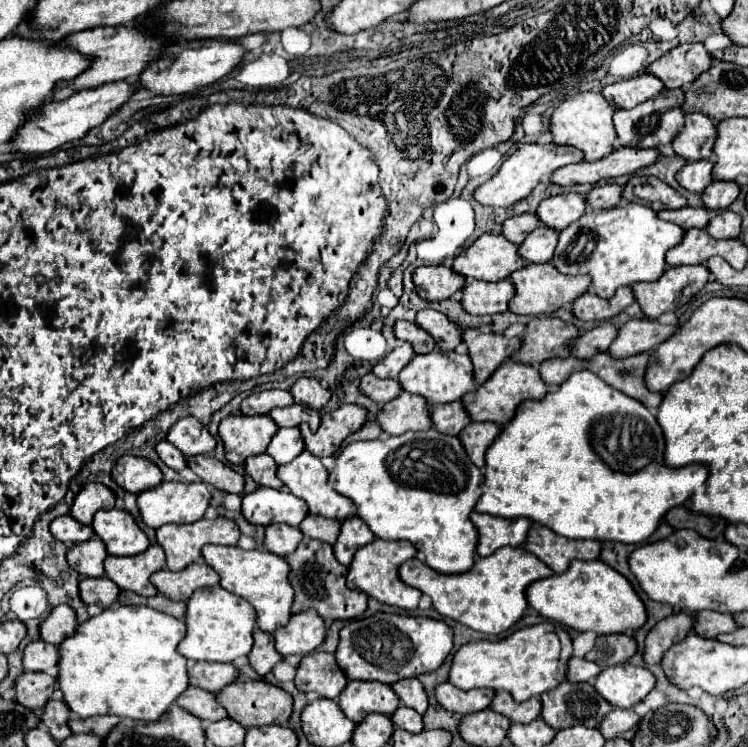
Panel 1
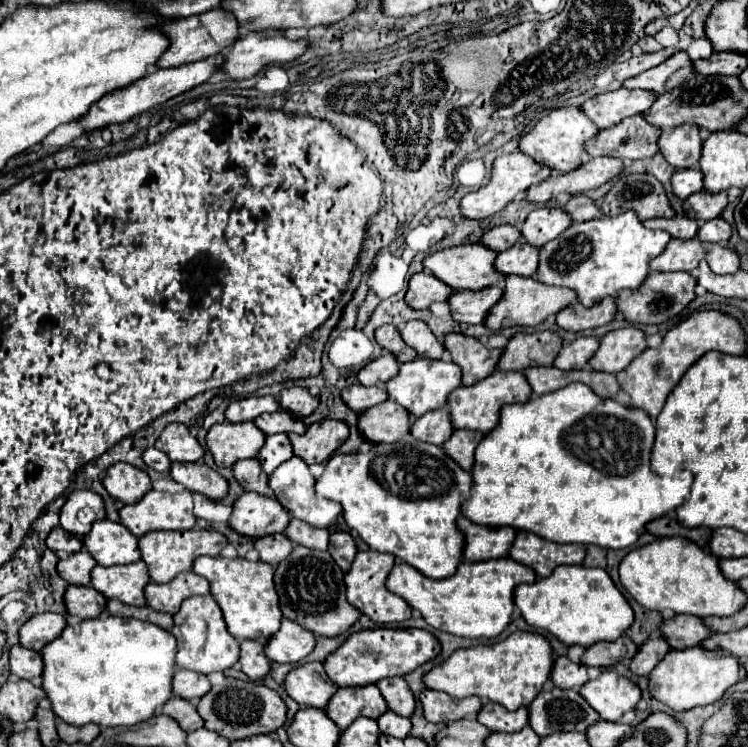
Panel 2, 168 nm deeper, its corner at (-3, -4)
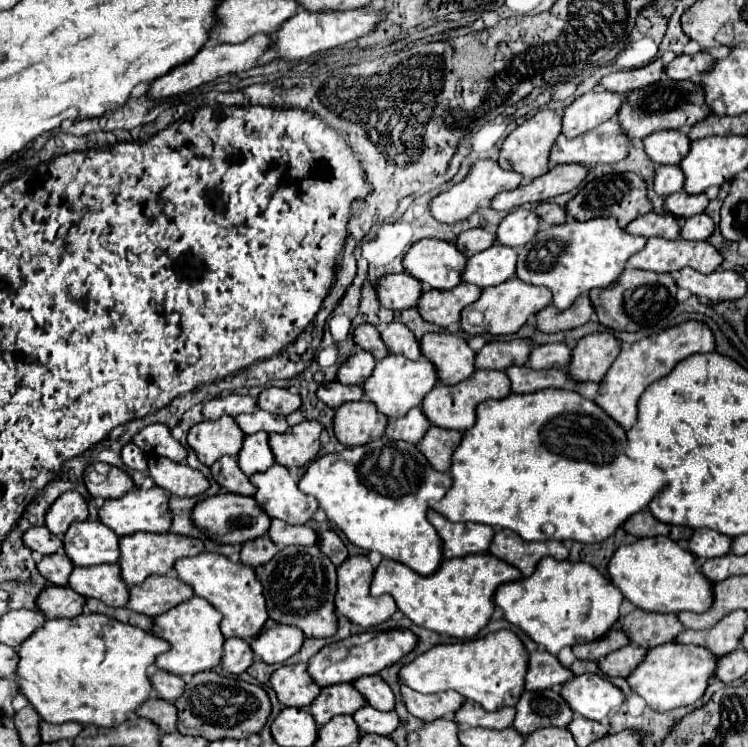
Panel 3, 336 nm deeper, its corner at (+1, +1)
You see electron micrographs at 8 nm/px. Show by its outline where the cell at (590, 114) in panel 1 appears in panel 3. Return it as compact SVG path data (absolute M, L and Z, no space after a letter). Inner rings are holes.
M548 108L538 110L532 118L528 118L524 124L520 124L514 132L510 132L506 136L506 140L502 142L502 148L500 148L498 164L504 170L512 170L512 172L522 174L524 180L532 180L532 178L538 178L538 176L546 174L546 170L550 168L548 152L550 152L550 146L554 144L554 138L562 130L560 126L562 126L562 120L560 120L558 112L548 110Z

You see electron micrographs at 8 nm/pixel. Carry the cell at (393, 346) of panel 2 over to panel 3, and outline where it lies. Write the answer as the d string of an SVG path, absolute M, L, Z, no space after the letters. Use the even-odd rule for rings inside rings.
M362 324L354 330L354 344L370 352L376 360L382 360L388 356L386 346L382 346L382 338L378 338L378 330L372 324Z

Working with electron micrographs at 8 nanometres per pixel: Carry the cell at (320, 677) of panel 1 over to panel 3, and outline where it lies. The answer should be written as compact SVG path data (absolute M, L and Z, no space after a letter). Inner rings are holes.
M304 662L278 668L272 674L270 684L282 706L304 708L304 706L310 706L310 702L320 694L320 688L310 678Z

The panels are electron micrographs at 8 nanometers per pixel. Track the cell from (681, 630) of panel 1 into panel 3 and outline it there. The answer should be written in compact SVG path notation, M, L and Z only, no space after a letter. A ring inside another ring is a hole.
M628 644L622 650L616 650L616 652L608 654L606 658L602 658L598 662L598 668L606 676L622 676L622 678L626 678L626 676L632 674L634 666L638 666L638 662L642 662L646 652L648 650L642 650L640 646Z

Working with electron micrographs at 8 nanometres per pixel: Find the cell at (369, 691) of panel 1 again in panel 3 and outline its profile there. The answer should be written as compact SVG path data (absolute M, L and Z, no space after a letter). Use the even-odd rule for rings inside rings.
M326 686L320 690L318 698L310 704L310 714L316 720L316 724L326 724L332 716L338 714L354 714L354 710L362 708L366 704L366 700L362 698L362 694L358 694L358 690L354 690L354 686Z

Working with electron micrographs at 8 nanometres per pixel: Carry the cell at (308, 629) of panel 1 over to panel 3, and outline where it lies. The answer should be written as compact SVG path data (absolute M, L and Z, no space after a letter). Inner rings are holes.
M266 620L260 634L250 642L250 648L262 662L282 664L300 650L302 642L304 634L296 626Z

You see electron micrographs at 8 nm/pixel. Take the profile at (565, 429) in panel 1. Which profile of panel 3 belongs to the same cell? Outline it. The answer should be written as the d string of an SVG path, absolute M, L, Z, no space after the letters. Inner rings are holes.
M546 388L546 390L532 392L532 394L510 394L508 398L502 398L502 400L480 402L476 406L476 422L472 428L468 428L462 434L460 444L454 448L452 466L448 472L452 476L452 486L448 488L446 496L440 502L430 504L432 510L442 514L450 522L480 522L480 524L488 524L488 526L508 528L528 542L548 540L548 536L542 532L542 526L546 522L556 526L552 540L560 540L560 542L562 540L576 540L576 542L584 542L584 544L602 542L608 536L612 536L616 532L616 528L622 526L622 522L626 522L626 518L630 518L634 512L646 508L650 498L654 498L654 494L658 494L658 490L662 490L662 486L666 484L662 470L658 470L658 468L636 468L636 462L632 462L626 456L626 432L606 412L602 412L592 400L582 398L578 392L556 390L556 388Z

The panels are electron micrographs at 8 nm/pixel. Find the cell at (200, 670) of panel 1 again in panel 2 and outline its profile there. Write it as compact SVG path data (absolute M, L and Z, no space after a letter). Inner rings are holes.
M178 669L174 673L172 687L174 687L174 693L182 699L200 699L202 695L206 695L212 689L206 675L188 671L188 669Z

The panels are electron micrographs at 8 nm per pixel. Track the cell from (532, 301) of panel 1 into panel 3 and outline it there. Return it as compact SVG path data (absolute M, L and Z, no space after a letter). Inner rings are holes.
M510 278L498 286L492 286L492 288L486 288L482 290L480 298L466 306L462 310L462 316L460 316L460 326L462 330L468 334L468 336L480 336L480 334L492 334L492 336L504 336L504 334L514 334L520 330L520 326L526 324L528 316L530 314L536 314L538 310L542 310L544 306L550 304L550 292L542 286L530 286L530 284L524 284L522 280L518 278ZM470 312L480 312L482 314L482 322L480 324L472 324L470 322Z

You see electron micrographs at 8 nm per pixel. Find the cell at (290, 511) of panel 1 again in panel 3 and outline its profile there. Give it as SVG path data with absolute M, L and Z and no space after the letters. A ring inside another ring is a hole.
M216 494L212 498L200 500L192 508L192 524L206 532L218 544L244 544L258 536L264 536L270 528L270 518L254 506L254 498L250 496L234 496L234 494Z

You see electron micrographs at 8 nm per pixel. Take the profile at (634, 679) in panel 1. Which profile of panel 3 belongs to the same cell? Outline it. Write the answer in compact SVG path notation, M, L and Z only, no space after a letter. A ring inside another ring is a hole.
M582 674L568 680L560 696L580 716L588 720L604 720L612 708L622 704L622 692L598 674Z

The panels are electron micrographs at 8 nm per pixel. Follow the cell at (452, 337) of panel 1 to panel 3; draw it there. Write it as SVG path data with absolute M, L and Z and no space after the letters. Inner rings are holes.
M392 322L386 328L382 328L380 338L386 344L390 354L402 354L402 356L406 356L410 360L420 360L422 358L422 354L418 350L418 340L400 322Z

